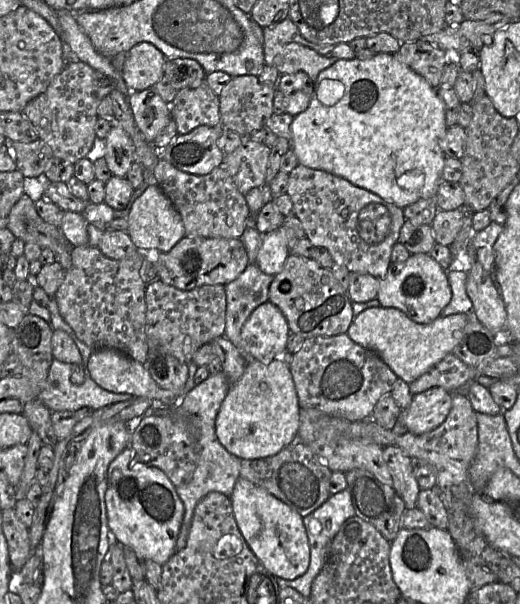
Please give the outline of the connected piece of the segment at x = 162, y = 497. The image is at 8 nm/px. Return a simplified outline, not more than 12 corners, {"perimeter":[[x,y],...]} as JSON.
{"perimeter":[[129,446],[105,493],[114,540],[164,565],[184,515],[176,486]]}

